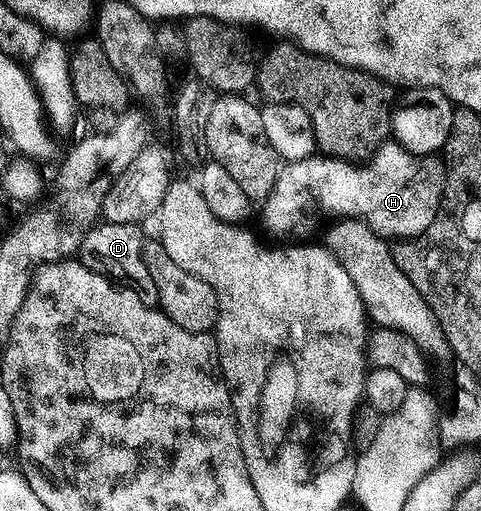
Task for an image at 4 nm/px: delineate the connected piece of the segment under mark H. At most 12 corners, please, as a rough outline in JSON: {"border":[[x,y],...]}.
{"border":[[395,140],[376,166],[287,163],[264,199],[276,240],[316,230],[316,197],[385,240],[419,238],[446,167]]}

